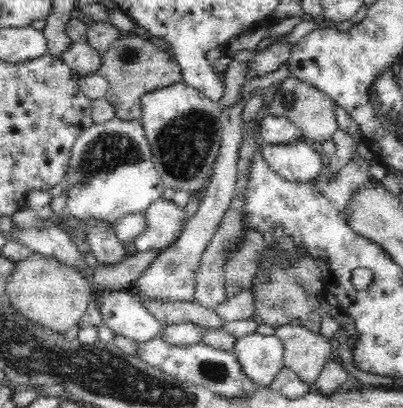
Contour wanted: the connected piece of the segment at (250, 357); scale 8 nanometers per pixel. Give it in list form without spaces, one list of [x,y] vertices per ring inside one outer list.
[[[244,335],[237,339],[233,351],[240,360],[242,371],[260,387],[268,387],[284,366],[284,346],[276,335]]]

